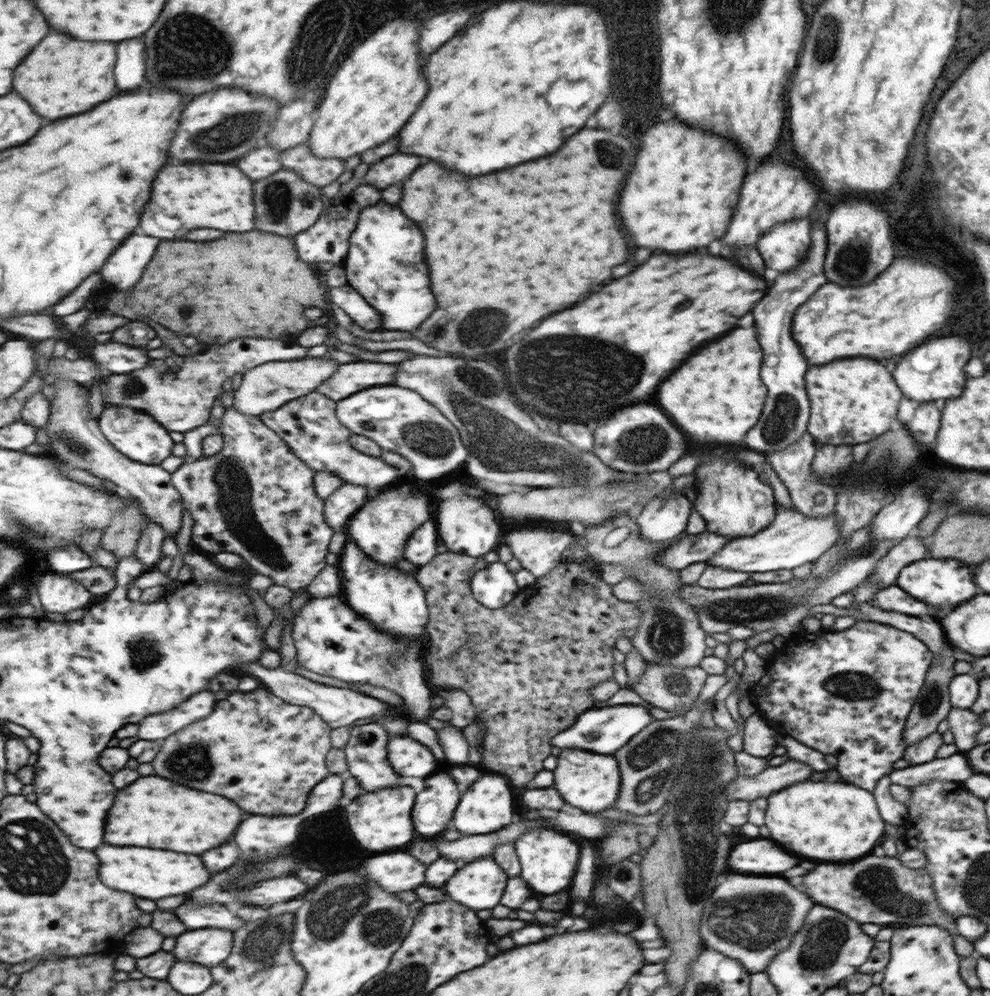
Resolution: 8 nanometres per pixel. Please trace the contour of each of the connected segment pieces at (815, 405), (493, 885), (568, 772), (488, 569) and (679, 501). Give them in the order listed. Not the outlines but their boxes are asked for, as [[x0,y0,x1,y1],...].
[[805,358,901,444],[447,856,510,910],[553,748,621,813],[472,561,522,610],[635,496,689,542]]

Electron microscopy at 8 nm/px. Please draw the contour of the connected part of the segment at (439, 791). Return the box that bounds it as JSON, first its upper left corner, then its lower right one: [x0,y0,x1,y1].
[415,772,461,838]

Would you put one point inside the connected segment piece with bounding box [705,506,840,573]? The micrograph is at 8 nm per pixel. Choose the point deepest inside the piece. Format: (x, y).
(792, 539)

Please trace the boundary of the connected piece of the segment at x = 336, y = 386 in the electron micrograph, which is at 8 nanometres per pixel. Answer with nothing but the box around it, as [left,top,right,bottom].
[319,362,397,400]

